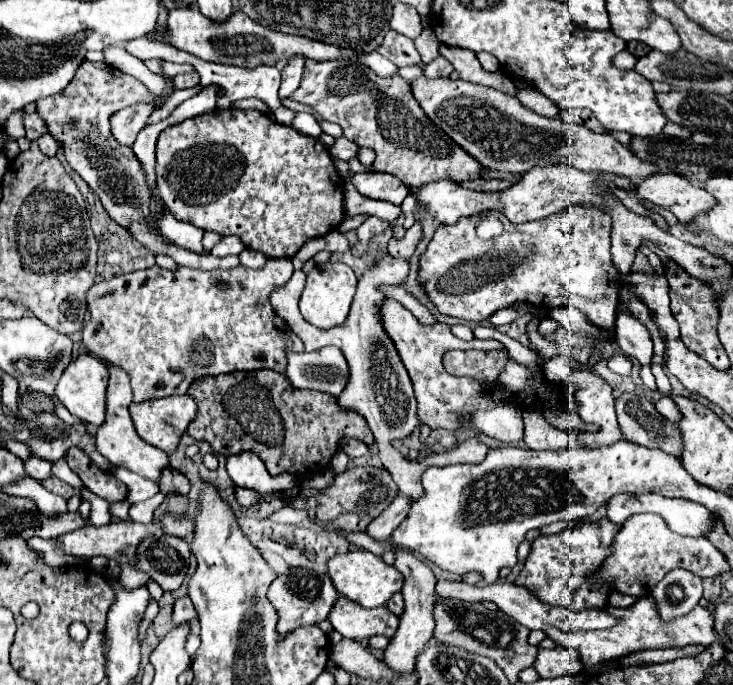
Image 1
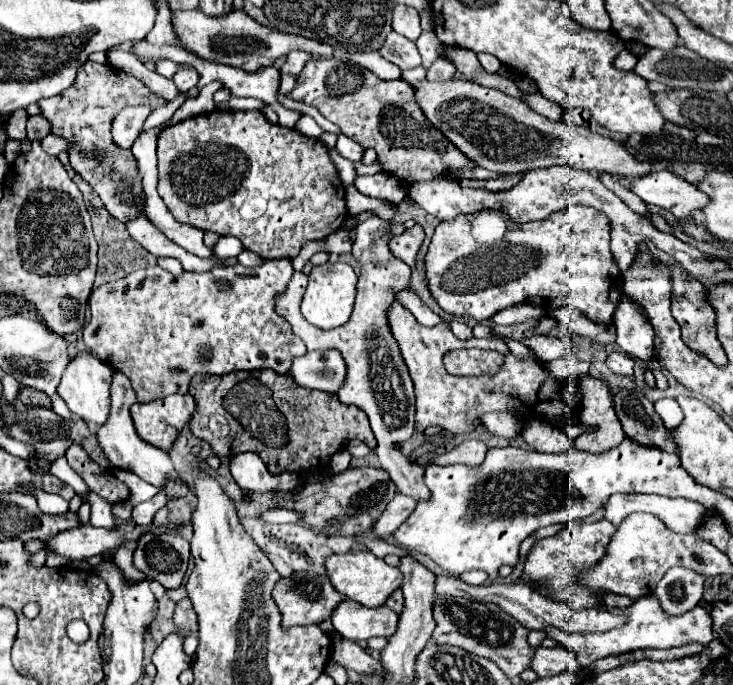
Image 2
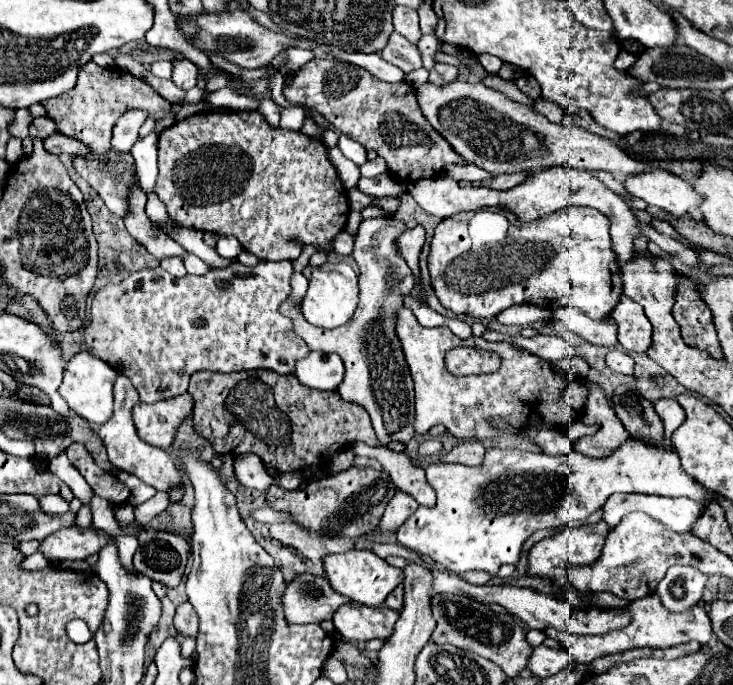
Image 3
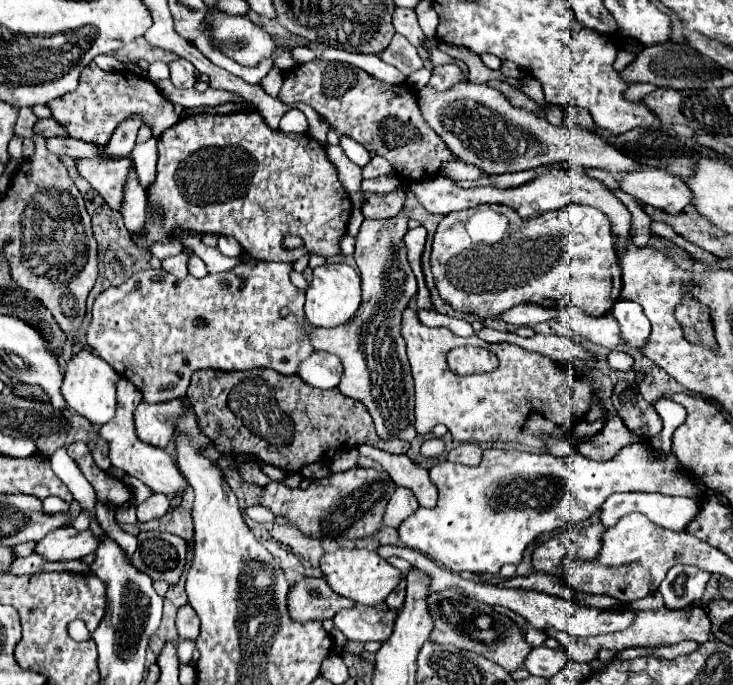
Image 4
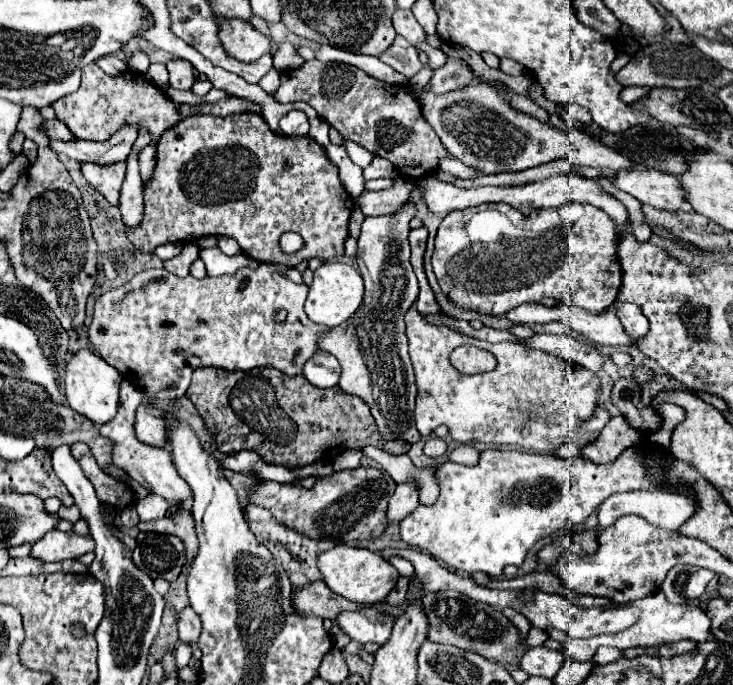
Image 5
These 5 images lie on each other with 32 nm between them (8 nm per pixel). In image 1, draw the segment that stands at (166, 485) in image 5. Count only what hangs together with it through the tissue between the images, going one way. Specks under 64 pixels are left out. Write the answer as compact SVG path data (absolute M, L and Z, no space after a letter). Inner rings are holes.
M106 364L110 368L110 384L108 384L108 412L106 412L106 422L100 426L100 430L96 432L96 448L102 456L106 456L114 466L124 466L152 482L160 482L160 476L164 470L172 470L170 466L170 458L166 452L162 452L160 448L150 446L148 442L144 442L132 424L128 406L132 404L132 388L130 388L130 378L128 374L112 364Z

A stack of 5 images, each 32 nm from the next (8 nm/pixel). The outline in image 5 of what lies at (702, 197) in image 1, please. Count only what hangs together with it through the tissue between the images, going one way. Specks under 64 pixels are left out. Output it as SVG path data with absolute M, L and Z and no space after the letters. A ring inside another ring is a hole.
M628 168L616 172L612 184L632 194L642 204L650 204L654 208L676 212L684 202L684 190L676 176L652 168Z

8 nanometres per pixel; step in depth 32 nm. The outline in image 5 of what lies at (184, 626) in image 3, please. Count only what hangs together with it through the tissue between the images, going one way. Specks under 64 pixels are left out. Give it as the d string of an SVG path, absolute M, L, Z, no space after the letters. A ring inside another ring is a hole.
M184 608L178 620L178 632L180 632L180 642L184 644L196 644L200 630L202 630L202 622L196 616L196 612L192 612L192 608Z

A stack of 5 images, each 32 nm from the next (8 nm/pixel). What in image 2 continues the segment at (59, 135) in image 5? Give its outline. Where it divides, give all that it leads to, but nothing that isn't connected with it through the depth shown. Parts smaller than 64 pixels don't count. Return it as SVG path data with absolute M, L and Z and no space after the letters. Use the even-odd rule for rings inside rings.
M30 116L28 118L28 140L42 140L52 132L52 124L44 116Z

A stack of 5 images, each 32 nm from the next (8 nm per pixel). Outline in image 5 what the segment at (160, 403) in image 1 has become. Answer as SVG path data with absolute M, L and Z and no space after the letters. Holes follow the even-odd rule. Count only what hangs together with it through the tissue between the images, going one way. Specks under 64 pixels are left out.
M140 404L136 410L136 436L150 446L166 446L166 426L160 418L162 410L152 404Z

